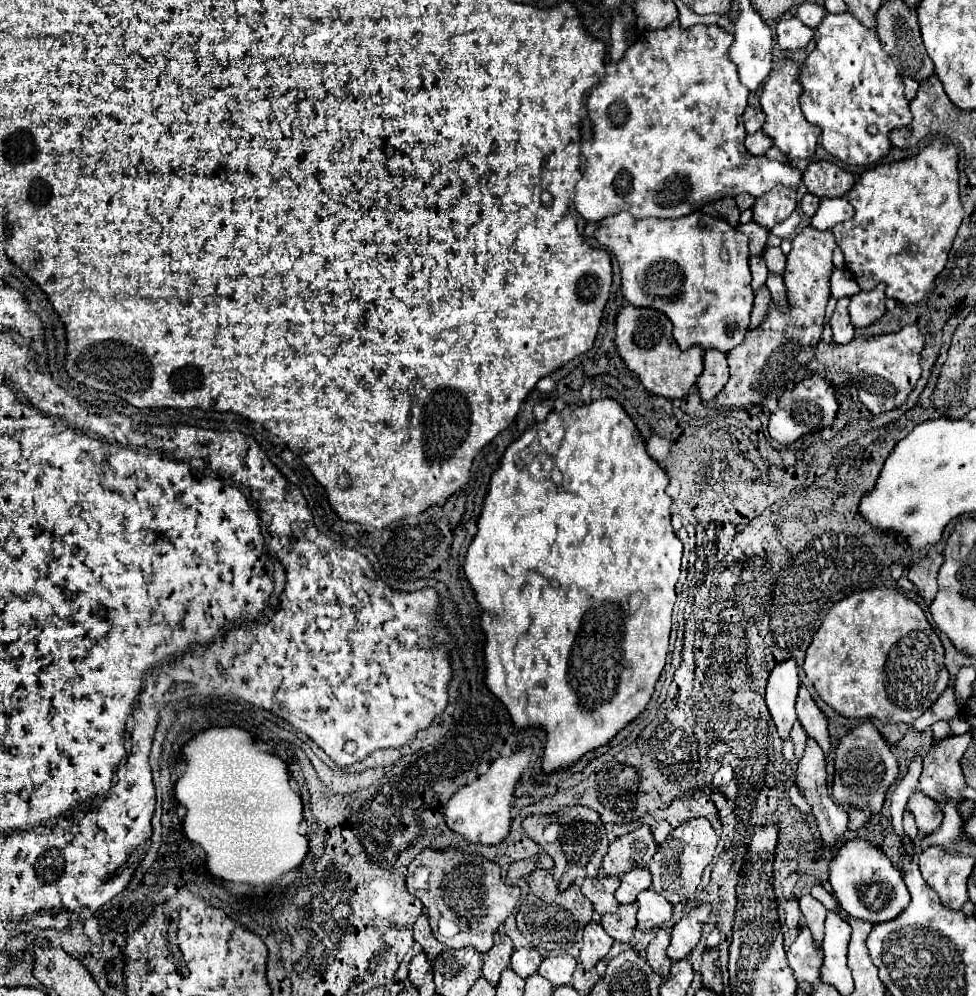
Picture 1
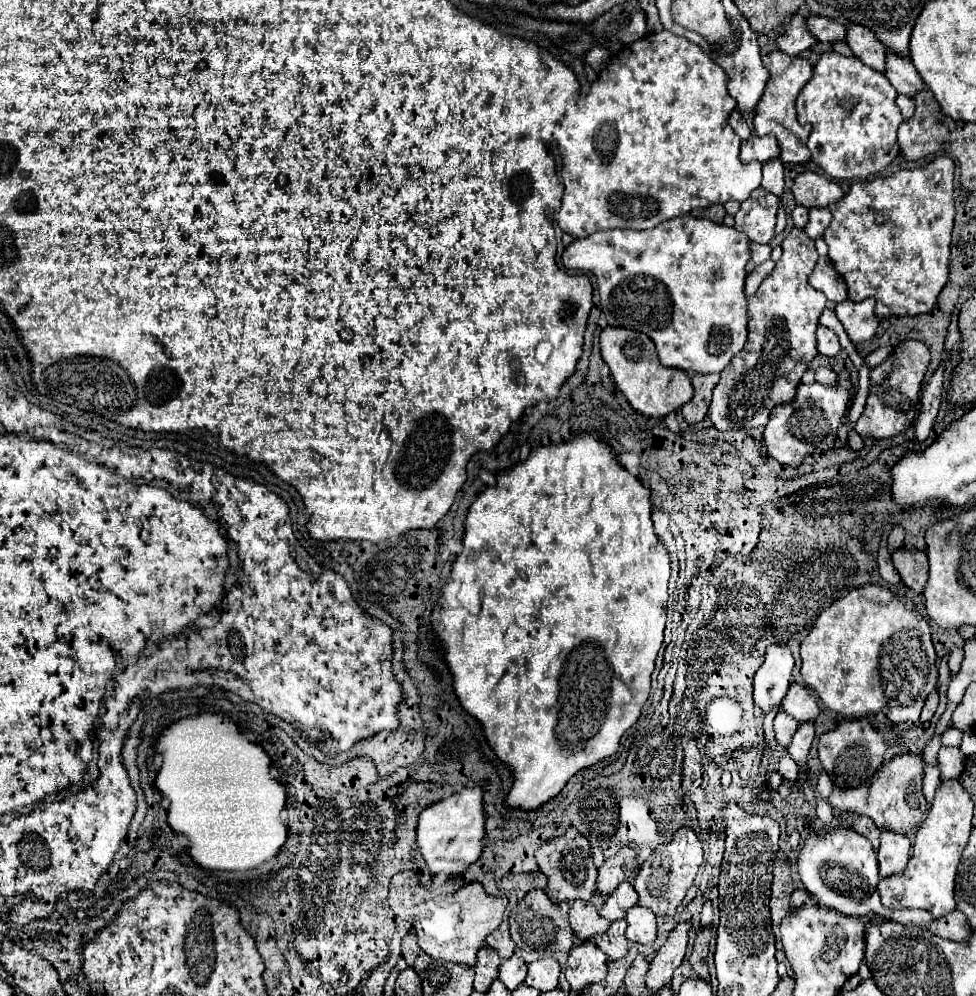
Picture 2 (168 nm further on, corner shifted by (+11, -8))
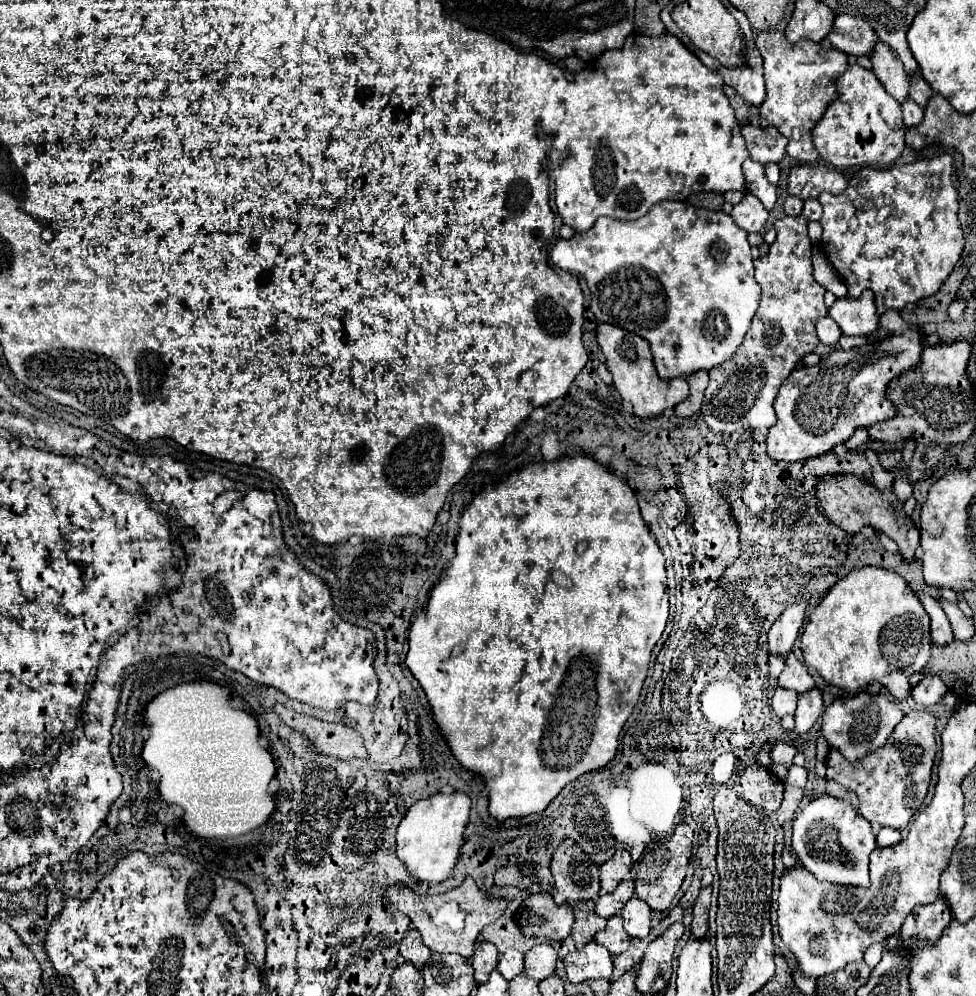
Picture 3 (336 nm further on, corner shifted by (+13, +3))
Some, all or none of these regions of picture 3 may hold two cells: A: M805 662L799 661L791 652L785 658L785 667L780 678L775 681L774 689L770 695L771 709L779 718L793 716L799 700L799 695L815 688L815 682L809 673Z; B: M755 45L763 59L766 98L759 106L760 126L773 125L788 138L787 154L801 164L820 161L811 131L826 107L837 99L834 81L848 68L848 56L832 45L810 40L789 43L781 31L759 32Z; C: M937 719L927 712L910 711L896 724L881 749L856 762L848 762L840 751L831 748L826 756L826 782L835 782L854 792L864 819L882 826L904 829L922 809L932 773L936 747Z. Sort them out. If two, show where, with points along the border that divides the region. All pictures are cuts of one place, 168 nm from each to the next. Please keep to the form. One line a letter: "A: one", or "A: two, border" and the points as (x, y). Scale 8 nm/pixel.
A: two, border (776, 685), (778, 684), (782, 688), (790, 688), (799, 694)
B: one
C: one

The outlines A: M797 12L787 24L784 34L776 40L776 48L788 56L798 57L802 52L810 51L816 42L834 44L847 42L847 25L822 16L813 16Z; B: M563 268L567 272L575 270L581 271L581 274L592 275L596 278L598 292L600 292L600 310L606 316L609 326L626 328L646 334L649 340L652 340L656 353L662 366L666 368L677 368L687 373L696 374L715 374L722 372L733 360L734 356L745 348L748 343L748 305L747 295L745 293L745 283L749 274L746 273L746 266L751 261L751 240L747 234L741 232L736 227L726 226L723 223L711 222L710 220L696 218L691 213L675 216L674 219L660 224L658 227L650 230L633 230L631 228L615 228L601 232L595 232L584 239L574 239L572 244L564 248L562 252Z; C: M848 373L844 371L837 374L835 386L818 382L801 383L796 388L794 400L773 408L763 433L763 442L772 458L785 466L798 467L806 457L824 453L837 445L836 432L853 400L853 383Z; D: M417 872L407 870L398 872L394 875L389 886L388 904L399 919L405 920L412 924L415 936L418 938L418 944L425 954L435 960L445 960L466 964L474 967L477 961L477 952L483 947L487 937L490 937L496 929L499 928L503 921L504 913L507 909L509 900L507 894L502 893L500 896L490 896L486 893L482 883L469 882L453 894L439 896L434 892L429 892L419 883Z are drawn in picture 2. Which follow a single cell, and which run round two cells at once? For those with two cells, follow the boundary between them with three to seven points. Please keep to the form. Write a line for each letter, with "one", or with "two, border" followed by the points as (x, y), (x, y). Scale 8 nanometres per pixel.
A: two, border (807, 16), (806, 26), (819, 41)
B: one
C: one
D: one

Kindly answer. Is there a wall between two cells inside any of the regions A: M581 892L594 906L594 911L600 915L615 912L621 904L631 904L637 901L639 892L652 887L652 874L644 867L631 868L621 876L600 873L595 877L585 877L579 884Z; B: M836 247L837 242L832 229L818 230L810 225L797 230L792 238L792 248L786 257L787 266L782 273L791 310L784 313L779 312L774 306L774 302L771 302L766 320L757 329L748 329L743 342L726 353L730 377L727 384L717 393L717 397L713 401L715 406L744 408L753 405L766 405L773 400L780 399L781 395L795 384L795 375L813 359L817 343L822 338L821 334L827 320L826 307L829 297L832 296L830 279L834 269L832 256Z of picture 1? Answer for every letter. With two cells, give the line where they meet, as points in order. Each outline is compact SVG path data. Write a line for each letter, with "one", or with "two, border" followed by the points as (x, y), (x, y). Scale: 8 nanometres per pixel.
A: two, border (620, 877), (619, 885), (614, 891), (614, 898), (619, 905)
B: one

